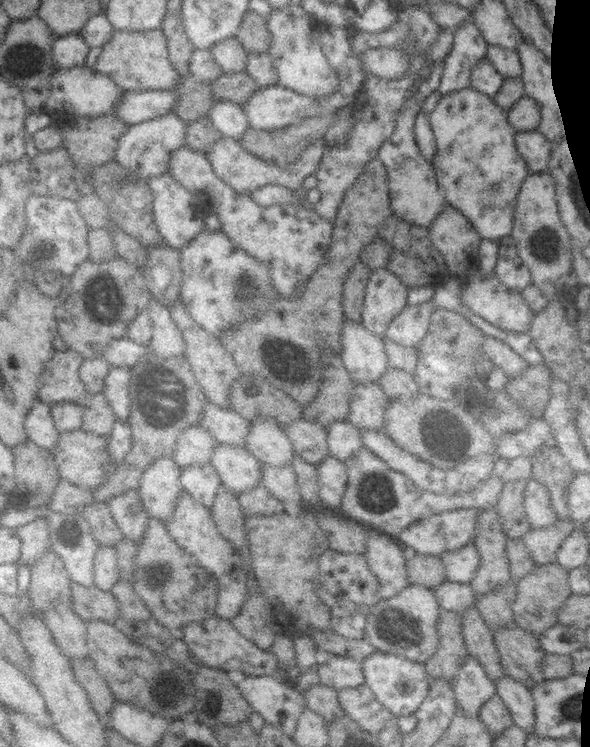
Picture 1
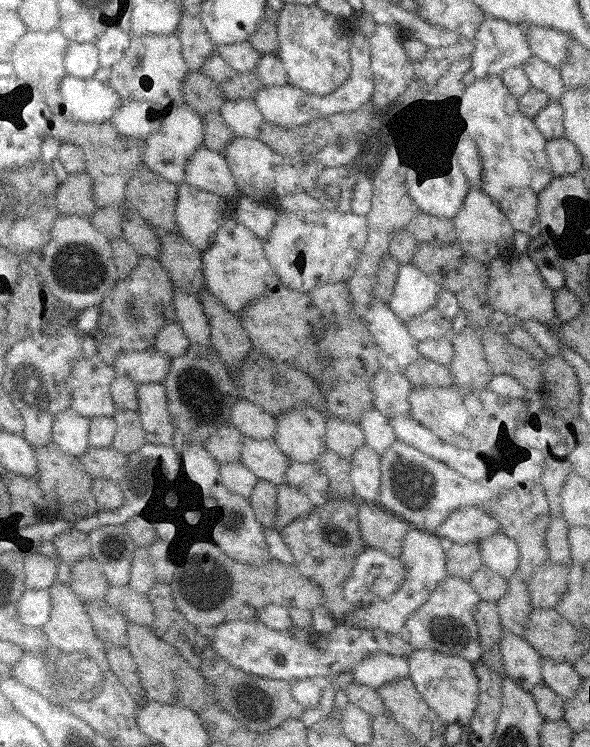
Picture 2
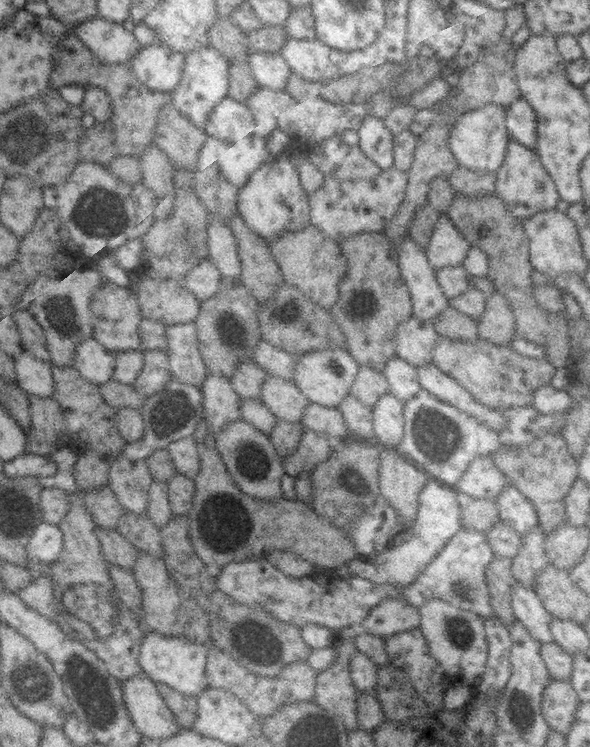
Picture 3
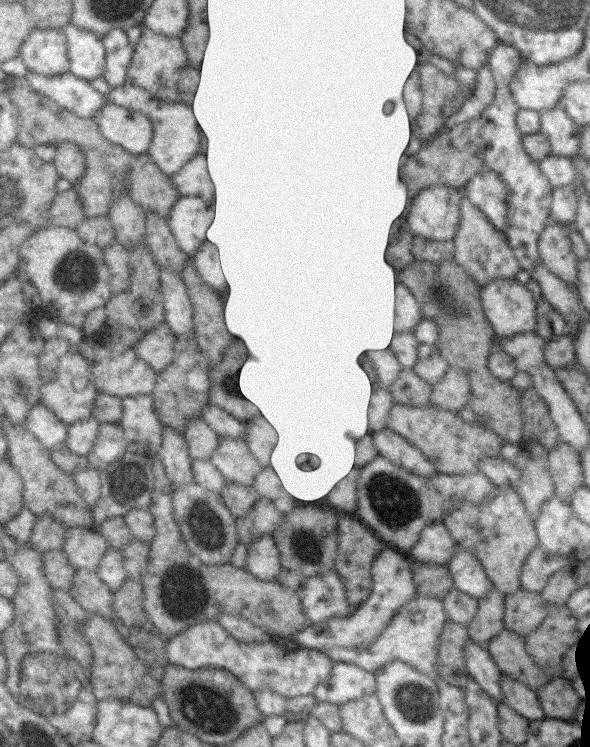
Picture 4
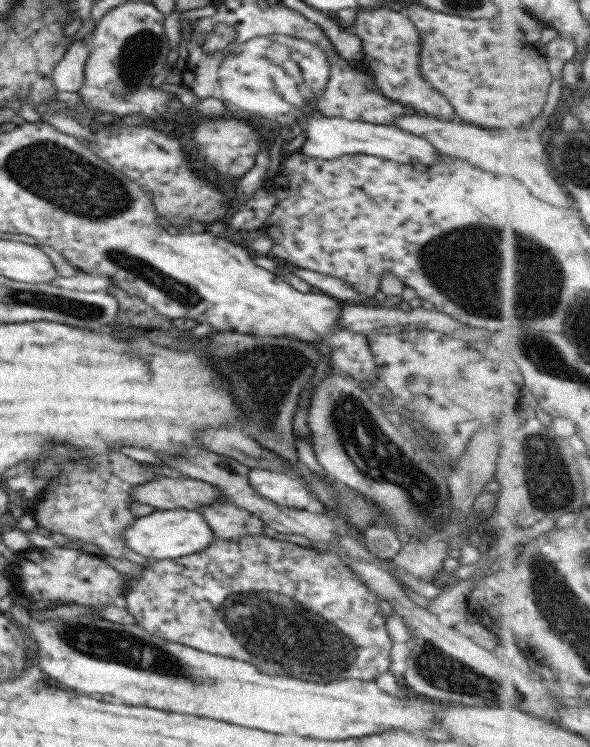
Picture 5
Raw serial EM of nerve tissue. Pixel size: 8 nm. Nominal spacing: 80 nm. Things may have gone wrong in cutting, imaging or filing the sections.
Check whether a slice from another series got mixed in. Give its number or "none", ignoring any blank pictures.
5

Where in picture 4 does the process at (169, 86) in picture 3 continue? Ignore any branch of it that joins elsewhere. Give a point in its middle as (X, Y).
(121, 126)

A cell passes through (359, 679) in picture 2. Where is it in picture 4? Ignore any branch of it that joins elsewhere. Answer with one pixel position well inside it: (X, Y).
(347, 682)

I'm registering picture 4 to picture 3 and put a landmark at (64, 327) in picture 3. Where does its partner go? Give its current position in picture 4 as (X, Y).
(21, 397)

